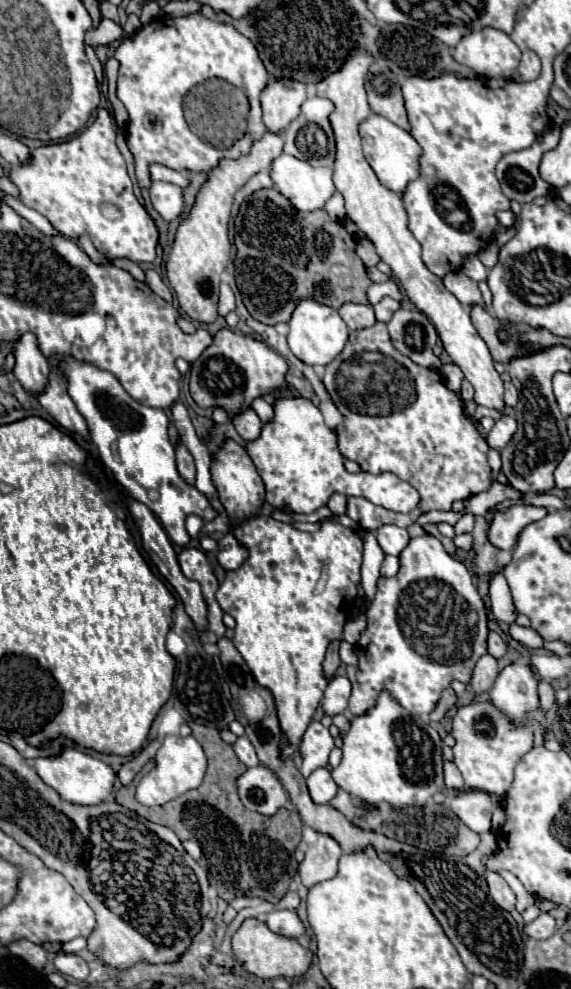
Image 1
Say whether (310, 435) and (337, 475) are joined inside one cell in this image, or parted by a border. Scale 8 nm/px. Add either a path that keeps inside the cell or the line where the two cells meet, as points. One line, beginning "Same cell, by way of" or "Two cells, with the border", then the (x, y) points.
Same cell, by way of (329, 460)

